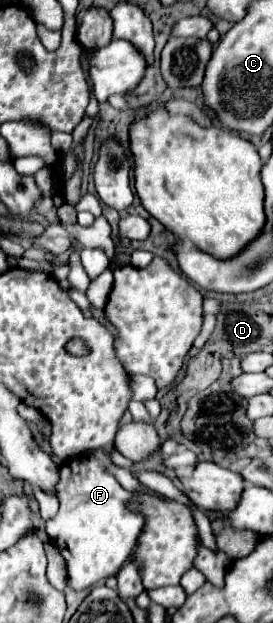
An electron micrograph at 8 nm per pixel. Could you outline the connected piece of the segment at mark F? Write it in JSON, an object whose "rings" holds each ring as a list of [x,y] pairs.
{"rings":[[[102,448],[62,464],[58,482],[60,510],[46,522],[46,534],[54,540],[66,560],[68,586],[78,592],[102,584],[108,576],[114,576],[122,568],[122,564],[130,558],[144,524],[140,514],[132,514],[124,506],[132,494],[104,470],[106,464],[110,464],[110,458]]]}

